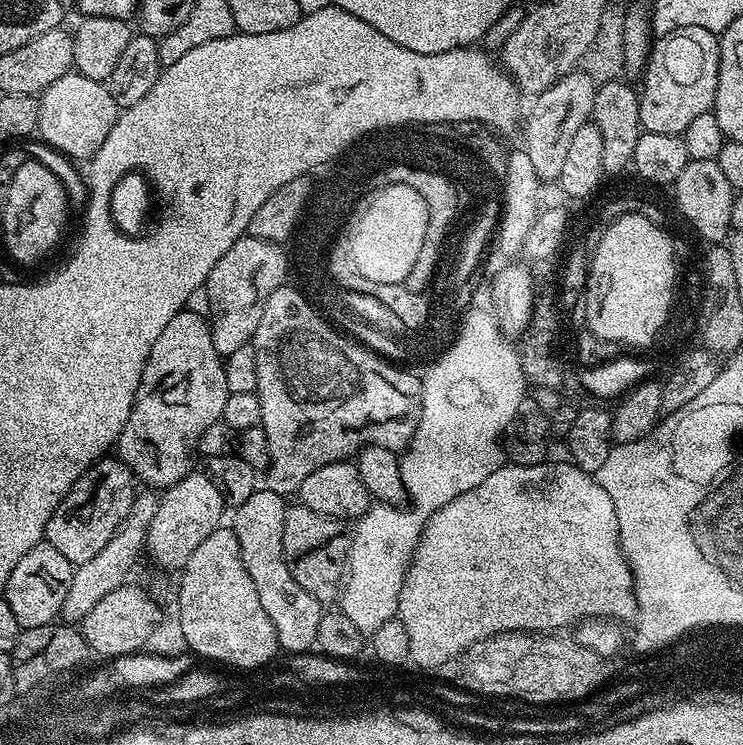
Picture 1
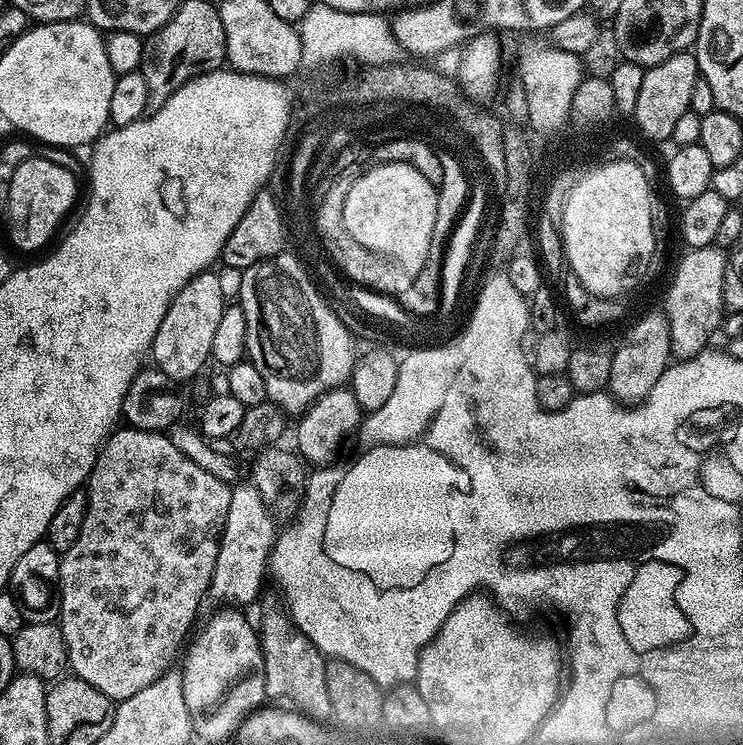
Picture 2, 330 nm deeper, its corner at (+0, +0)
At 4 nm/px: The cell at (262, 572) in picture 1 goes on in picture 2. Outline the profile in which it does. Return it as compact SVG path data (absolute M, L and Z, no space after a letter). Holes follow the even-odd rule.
M287 611L268 612L258 620L260 647L264 649L265 697L286 702L307 713L315 721L324 722L332 716L330 697L326 690L326 657L310 642L306 634L292 621Z

